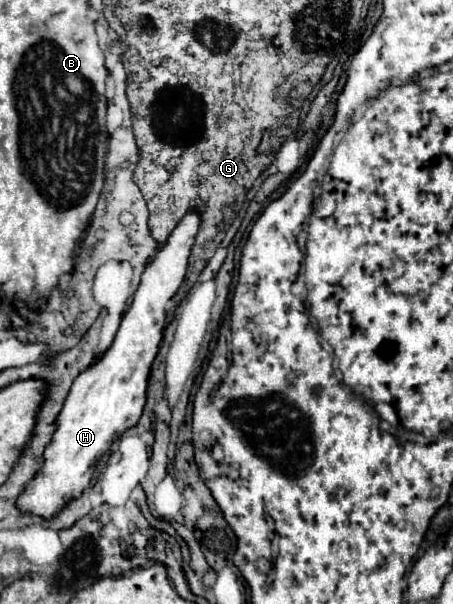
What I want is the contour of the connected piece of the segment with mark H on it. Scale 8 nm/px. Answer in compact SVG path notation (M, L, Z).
M189 212L175 226L165 246L157 250L155 260L147 264L133 304L123 316L111 348L73 382L63 410L55 420L53 438L43 452L43 466L27 482L27 486L23 486L23 492L17 498L17 506L21 512L41 516L45 520L59 514L59 510L63 510L67 502L73 502L75 498L79 498L79 494L85 492L97 468L97 462L111 448L113 440L139 422L145 406L145 390L151 364L159 352L159 344L163 338L167 318L165 306L183 282L199 222L201 216L197 212Z

